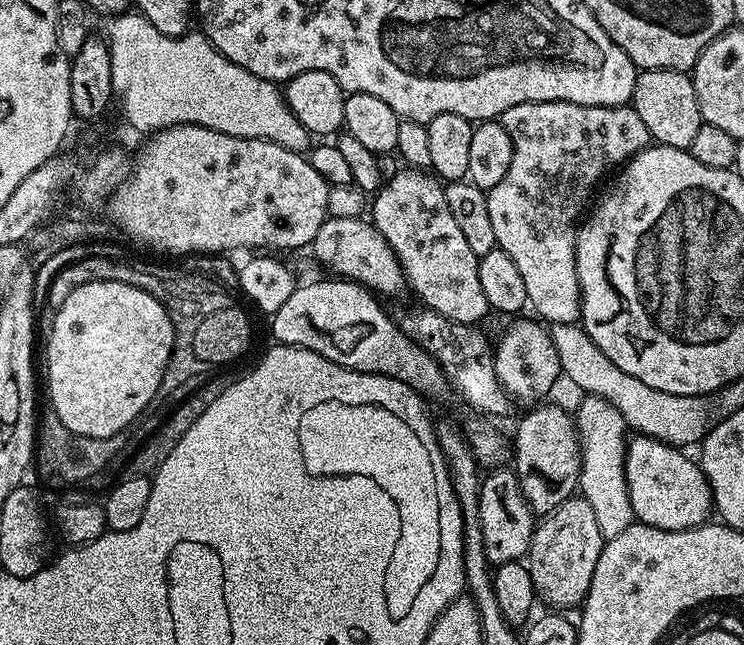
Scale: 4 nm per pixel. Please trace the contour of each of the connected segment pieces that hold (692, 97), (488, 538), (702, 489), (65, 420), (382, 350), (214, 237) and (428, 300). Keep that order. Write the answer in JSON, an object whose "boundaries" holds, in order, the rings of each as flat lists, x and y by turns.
{"boundaries":[[[669,68,637,71,630,106,636,111,638,118,642,118,649,137,655,143,671,148,691,149,702,121,698,110,698,94,694,94,694,82,688,72]],[[498,470,485,475,480,486,479,517,482,519,486,558,491,567,517,563,527,555,536,525,532,516,534,517,533,511,521,492,515,471]],[[633,435,627,441,625,450,626,486,629,487,630,505,635,519,641,524,649,524,667,532,677,532,687,528,698,528,713,515,712,491,704,472,695,459,688,457,687,451,672,448,649,436]],[[90,282,78,286,78,290,74,290,74,294,70,294,66,302,62,302,62,306,51,319,52,329,48,332,48,396,52,399,51,411,62,422,62,426,66,426,66,430,79,436,102,438,107,441,111,441,112,436,119,437,123,428,134,422,138,414,152,402,158,390,158,382,162,382,162,374,166,370,174,346,174,329,168,312,162,306,162,302,158,302,158,298,146,294,146,290,138,286,126,286,122,282]],[[347,278,331,279,316,280,313,284,301,283,294,290,294,294,290,294,290,298,286,298,286,302,282,302,282,306,278,306,278,310,271,313,272,336,276,339,273,341,277,345,289,344,292,348,305,348,338,366,355,372,375,372,377,376,389,376,392,380,401,380,403,384,410,386,429,401,440,400,450,392,449,380,438,366,438,362,434,362,434,358,430,358,430,354,426,354,422,346,418,346,396,325,390,312,388,316,387,310,375,300,377,297,373,289]],[[192,124,172,125,160,131,155,131,147,137,148,140,140,148,140,153,134,156,126,179,116,187,115,192,108,197,106,207,108,216,129,236,156,252,180,252,179,254,231,254,235,248,256,248,252,250,276,250,272,248,304,248,311,245,312,239,318,234,322,222,327,220,329,182,310,166,307,155,291,152,269,140,251,140,238,138,230,134,222,134,218,130,210,130,206,126]],[[409,167,399,170,386,180,380,191,375,193,370,204,370,220,390,242,394,254,404,271,404,277,409,289,416,291,416,296,423,307,434,310,442,318,450,318,450,322,459,324,479,325,484,315,489,315,490,309,486,302,486,293,482,290,482,282,478,278,480,257,470,250,462,229,450,215,450,206,446,206,444,184,431,171]]]}

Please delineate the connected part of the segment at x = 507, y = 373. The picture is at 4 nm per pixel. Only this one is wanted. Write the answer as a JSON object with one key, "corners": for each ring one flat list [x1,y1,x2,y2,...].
{"corners":[[516,318,514,321,504,332,500,342,497,341,497,344,494,348,493,356,495,358,495,373,498,374,498,380,500,382,500,385,503,386,504,389,507,390,509,396,511,396,513,399,516,399,517,401,524,400,526,402,530,402,529,404,541,401,554,386,554,384,557,382,558,378,561,377,561,363,558,359,558,352,554,347,553,338,551,335,551,331,543,324,540,323,537,319,531,318,532,320,520,320,524,318]]}

